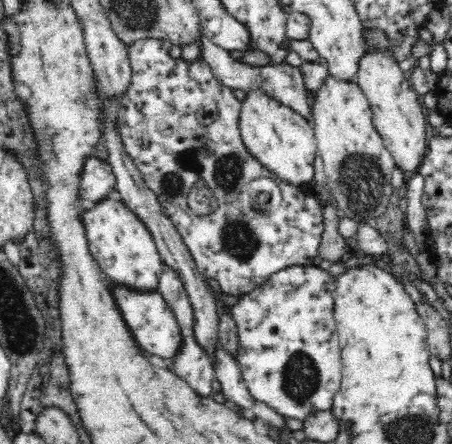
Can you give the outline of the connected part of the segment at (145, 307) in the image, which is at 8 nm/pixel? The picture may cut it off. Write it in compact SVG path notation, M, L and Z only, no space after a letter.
M108 280L108 289L114 295L114 301L124 317L124 322L128 329L132 331L132 335L136 342L156 356L160 358L174 358L182 346L183 331L177 324L174 311L168 306L164 297L157 291L142 292L141 290L134 290L121 284L113 284Z

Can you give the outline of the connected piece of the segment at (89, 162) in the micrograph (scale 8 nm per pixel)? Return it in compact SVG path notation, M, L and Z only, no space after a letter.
M88 156L80 172L80 195L92 202L102 202L115 189L116 180L112 167L106 161Z

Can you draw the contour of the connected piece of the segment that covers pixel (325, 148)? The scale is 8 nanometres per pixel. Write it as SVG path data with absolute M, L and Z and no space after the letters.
M330 76L324 85L310 98L312 125L317 142L317 155L322 157L327 181L324 184L329 197L334 198L341 216L358 222L375 223L386 212L388 198L392 198L392 172L395 162L382 137L374 127L374 115L369 100L354 81L338 81Z

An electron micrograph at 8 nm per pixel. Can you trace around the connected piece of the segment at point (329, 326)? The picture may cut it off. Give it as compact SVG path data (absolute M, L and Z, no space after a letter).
M316 265L290 266L284 268L284 270L281 270L280 272L275 272L275 274L268 279L268 282L243 294L240 296L237 303L228 308L231 317L236 321L238 331L238 352L236 352L237 363L250 394L255 400L266 403L270 408L276 410L278 414L288 416L288 418L294 418L294 420L300 420L300 422L306 420L306 418L308 418L310 414L314 414L316 410L331 410L333 398L340 390L343 364L341 359L341 346L333 311L333 292L336 288L335 278L336 276L330 274L329 270L324 270Z

